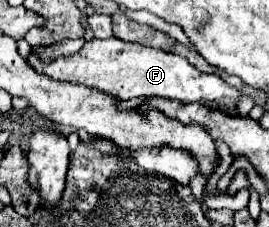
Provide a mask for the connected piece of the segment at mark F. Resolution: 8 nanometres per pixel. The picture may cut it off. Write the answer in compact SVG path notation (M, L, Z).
M93 37L85 41L85 45L77 53L61 55L49 63L39 59L35 53L29 53L29 65L37 73L45 73L51 79L83 83L99 91L113 93L115 97L121 99L167 97L167 99L179 99L183 103L195 103L205 99L205 101L219 101L221 105L235 105L239 97L239 91L229 87L221 77L201 73L177 53L165 53L145 45L125 43L117 37L109 37L109 39Z

